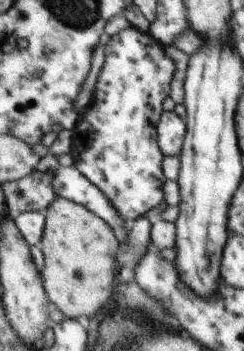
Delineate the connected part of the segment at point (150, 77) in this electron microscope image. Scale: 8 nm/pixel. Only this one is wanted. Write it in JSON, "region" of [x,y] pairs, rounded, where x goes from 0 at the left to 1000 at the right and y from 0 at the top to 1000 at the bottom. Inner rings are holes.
{"region":[[[549,74],[451,105],[426,157],[373,293],[328,325],[328,382],[348,419],[311,419],[287,436],[299,473],[443,561],[512,632],[537,635],[672,570],[664,533],[680,510],[664,462],[676,444],[639,390],[717,185],[635,105]]]}

